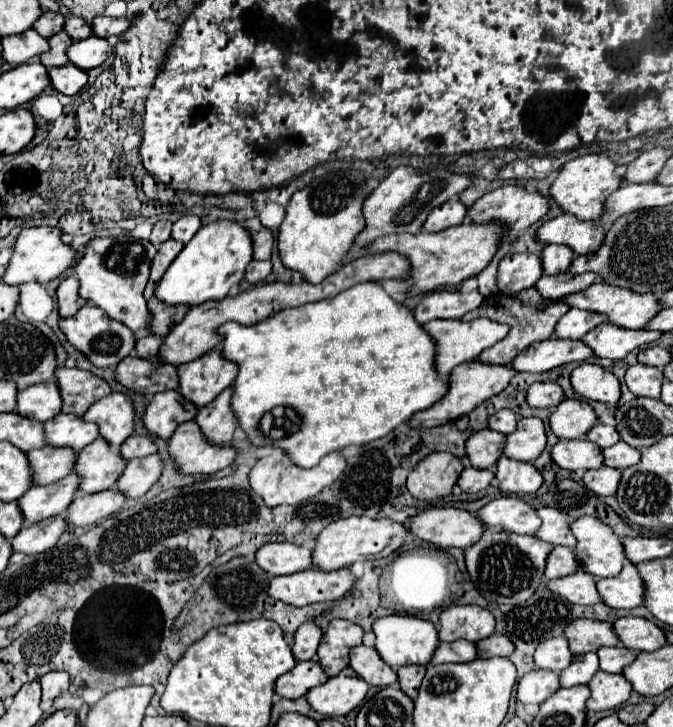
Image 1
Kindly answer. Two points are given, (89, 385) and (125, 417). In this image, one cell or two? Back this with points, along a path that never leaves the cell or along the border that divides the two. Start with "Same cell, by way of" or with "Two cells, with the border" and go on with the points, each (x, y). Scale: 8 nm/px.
Two cells, with the border (83, 416), (93, 403), (97, 403), (97, 401), (112, 393)

